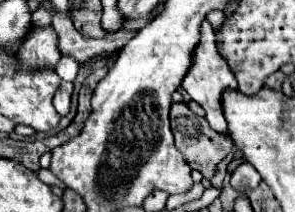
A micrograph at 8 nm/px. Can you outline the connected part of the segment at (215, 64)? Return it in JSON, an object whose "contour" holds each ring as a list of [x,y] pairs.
{"contour":[[[205,21],[203,27],[201,27],[201,43],[199,43],[199,47],[195,49],[195,57],[193,57],[191,69],[189,69],[189,73],[185,75],[185,79],[183,79],[183,89],[189,93],[189,97],[191,97],[195,103],[199,103],[199,105],[205,109],[205,113],[207,113],[205,117],[207,117],[211,129],[217,131],[217,133],[227,133],[227,121],[225,121],[225,117],[223,117],[221,95],[223,95],[223,91],[227,91],[227,89],[237,89],[237,85],[235,85],[235,75],[231,73],[227,61],[223,61],[221,53],[217,51],[215,33],[213,33],[209,21]]]}

